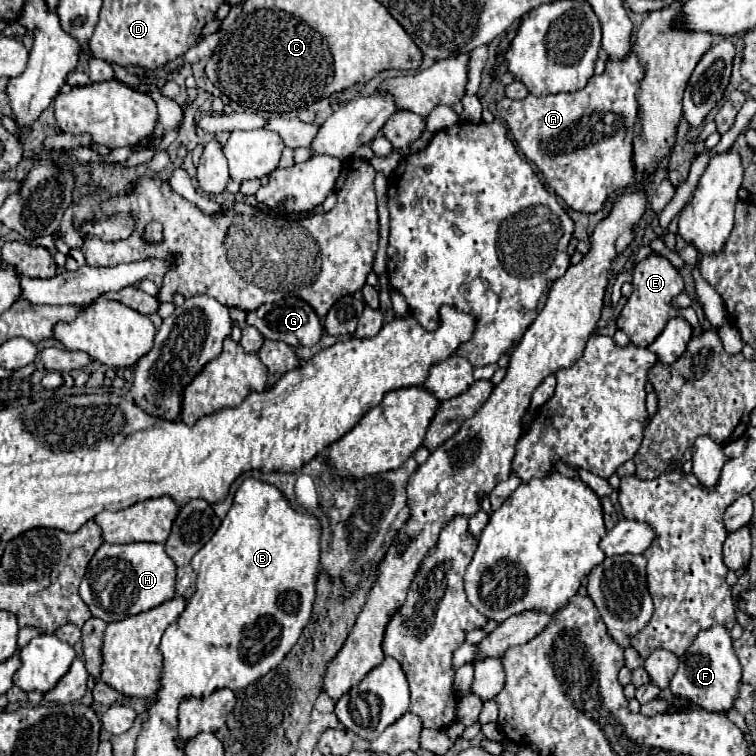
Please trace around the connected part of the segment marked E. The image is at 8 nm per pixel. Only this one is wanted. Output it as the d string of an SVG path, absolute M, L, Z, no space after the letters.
M651 255L643 261L639 261L633 269L633 293L631 297L627 299L625 307L621 309L619 317L617 317L617 327L621 331L625 331L631 339L633 345L637 347L647 347L655 341L655 337L665 329L667 321L673 317L673 315L681 315L685 317L691 325L699 325L699 319L695 315L693 309L675 309L671 305L671 299L683 291L683 277L679 275L679 271L671 265L669 259L661 257L661 255Z

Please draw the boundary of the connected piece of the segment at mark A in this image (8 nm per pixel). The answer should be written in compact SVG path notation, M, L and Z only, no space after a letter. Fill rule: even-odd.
M631 53L629 59L623 59L621 63L607 61L607 69L603 75L593 75L585 89L577 93L557 93L547 97L535 97L527 95L521 101L513 101L509 97L503 97L497 103L497 111L501 119L507 123L509 131L513 133L513 139L517 141L519 149L525 153L529 161L533 161L539 171L543 173L547 185L573 209L579 213L595 213L603 207L605 199L613 195L613 191L627 189L631 185L637 185L643 181L645 175L641 175L633 167L633 125L637 121L637 87L641 83L641 65L637 63L637 57Z

